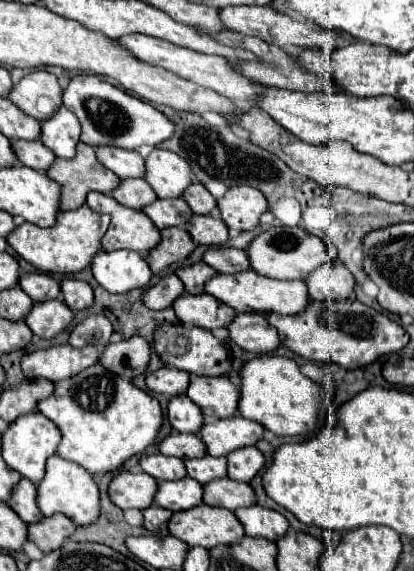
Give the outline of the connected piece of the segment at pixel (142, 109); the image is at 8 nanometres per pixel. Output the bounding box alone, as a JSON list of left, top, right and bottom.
[63,75,173,149]

